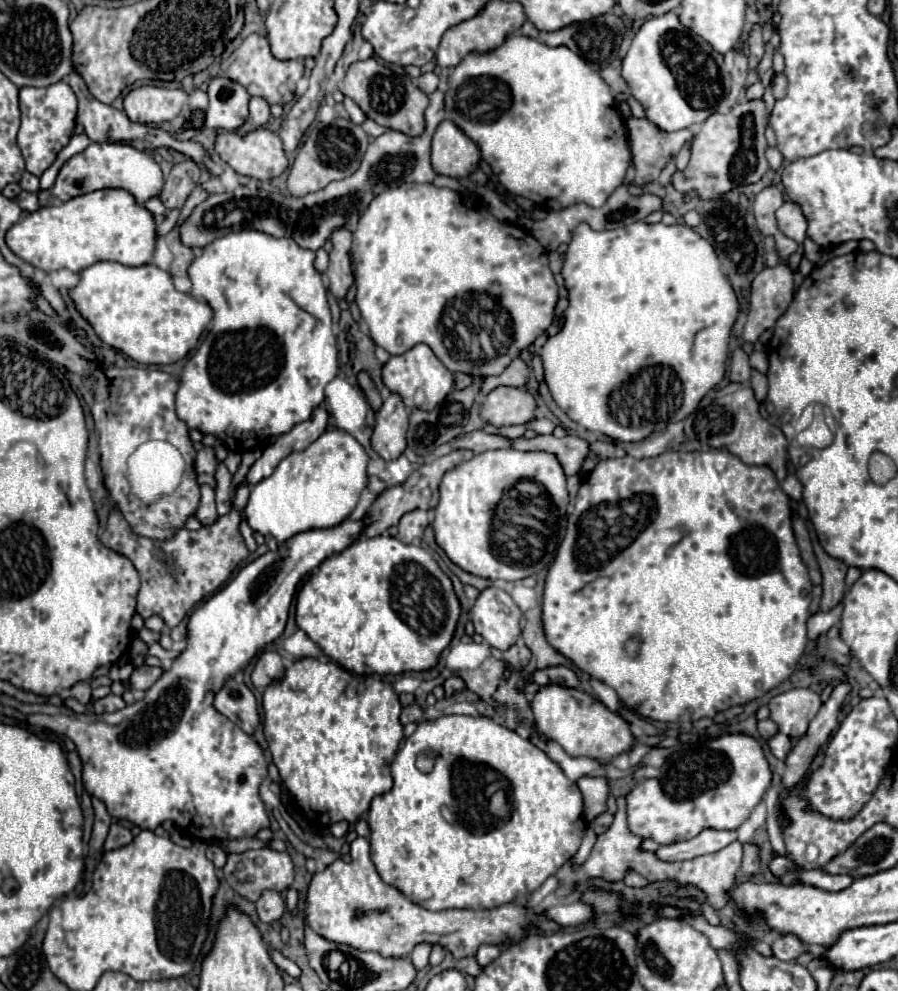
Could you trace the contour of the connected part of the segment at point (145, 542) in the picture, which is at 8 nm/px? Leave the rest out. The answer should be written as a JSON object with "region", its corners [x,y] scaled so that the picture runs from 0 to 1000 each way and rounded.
{"region":[[[268,490],[264,494],[262,513],[244,521],[235,531],[224,531],[222,535],[197,533],[193,543],[188,545],[170,545],[161,541],[153,541],[133,513],[126,513],[119,527],[119,537],[112,541],[112,547],[141,561],[157,581],[157,593],[153,599],[153,620],[164,626],[168,622],[179,622],[184,632],[195,634],[219,607],[242,597],[244,591],[257,581],[259,573],[277,561],[277,555],[266,537],[266,515],[273,511],[277,503],[277,490]]]}

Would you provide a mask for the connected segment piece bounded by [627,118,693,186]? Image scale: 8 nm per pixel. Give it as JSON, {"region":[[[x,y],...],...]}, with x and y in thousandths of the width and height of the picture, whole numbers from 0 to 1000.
{"region":[[[700,119],[698,139],[709,172],[707,186],[716,188],[734,180],[738,168],[758,151],[763,143],[772,139],[772,135],[767,131],[736,133],[720,119]]]}

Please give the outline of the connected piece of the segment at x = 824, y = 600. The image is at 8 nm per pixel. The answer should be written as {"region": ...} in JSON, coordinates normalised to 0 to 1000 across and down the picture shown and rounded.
{"region":[[[905,541],[905,555],[916,579],[916,601],[914,601],[914,616],[925,616],[939,605],[941,597],[941,579],[943,571],[937,565],[925,563]]]}

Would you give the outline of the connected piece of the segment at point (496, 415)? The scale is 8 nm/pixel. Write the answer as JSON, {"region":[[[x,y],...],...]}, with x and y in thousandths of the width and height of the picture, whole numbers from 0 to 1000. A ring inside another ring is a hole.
{"region":[[[556,390],[536,408],[536,422],[553,432],[587,428],[596,422],[598,406],[587,392]]]}

